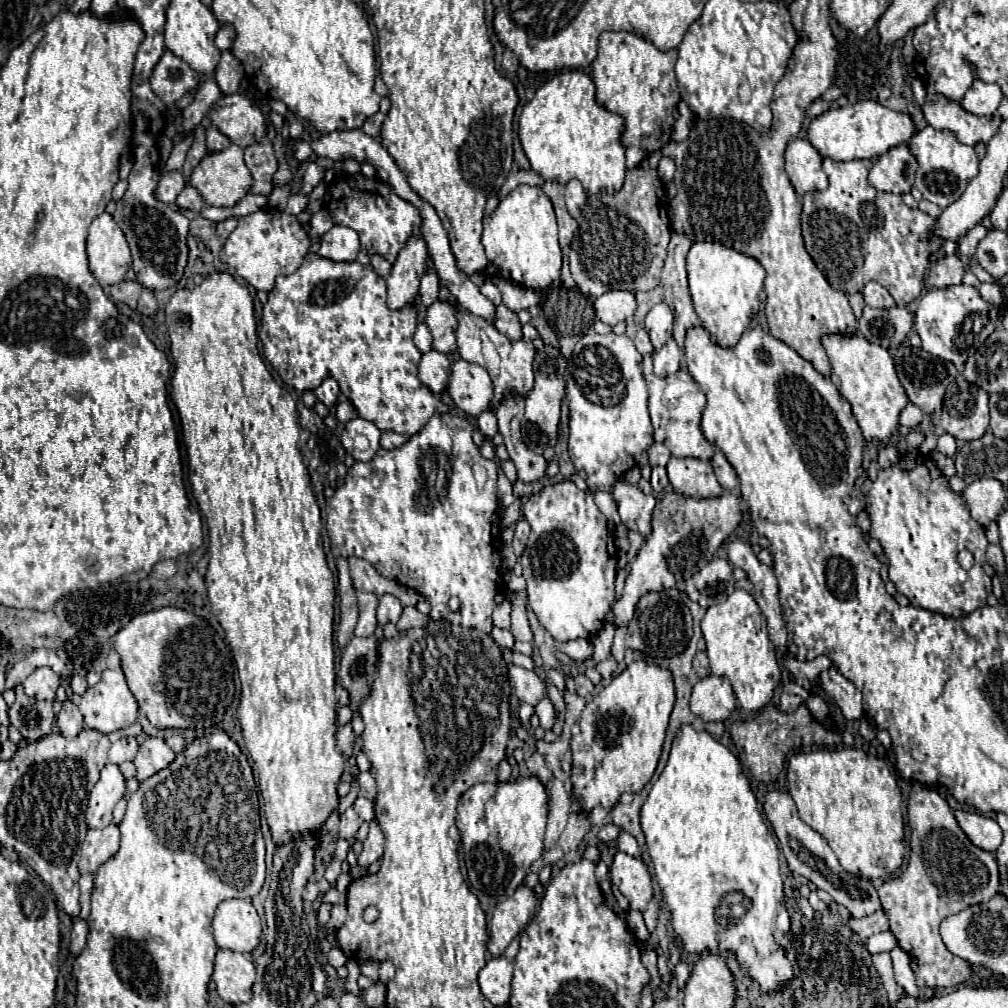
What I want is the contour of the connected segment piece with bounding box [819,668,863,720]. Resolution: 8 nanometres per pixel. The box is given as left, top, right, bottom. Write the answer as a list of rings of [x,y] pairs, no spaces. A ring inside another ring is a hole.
[[[835,668],[821,672],[819,684],[837,702],[837,706],[841,708],[847,720],[859,720],[863,716],[861,692],[847,678],[843,678]]]

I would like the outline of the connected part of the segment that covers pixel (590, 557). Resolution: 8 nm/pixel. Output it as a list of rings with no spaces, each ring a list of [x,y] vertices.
[[[571,480],[545,486],[525,502],[523,518],[529,522],[531,534],[519,562],[523,566],[523,578],[527,580],[529,606],[539,618],[539,624],[559,642],[593,638],[603,628],[605,614],[613,602],[617,574],[615,538],[607,528],[607,518],[593,502],[593,494],[579,490]]]

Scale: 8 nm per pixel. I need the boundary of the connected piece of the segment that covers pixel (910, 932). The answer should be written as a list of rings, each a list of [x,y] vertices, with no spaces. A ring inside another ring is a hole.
[[[919,786],[911,792],[907,800],[907,820],[911,826],[908,866],[898,880],[891,880],[879,888],[881,906],[899,946],[919,960],[915,970],[917,984],[929,988],[957,986],[969,978],[971,966],[949,954],[941,942],[939,924],[945,916],[957,914],[979,902],[987,902],[999,892],[997,860],[991,852],[985,852],[969,842],[945,798],[931,788]]]

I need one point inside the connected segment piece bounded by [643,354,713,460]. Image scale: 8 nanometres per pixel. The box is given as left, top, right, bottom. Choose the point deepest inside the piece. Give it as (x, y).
(675, 405)

